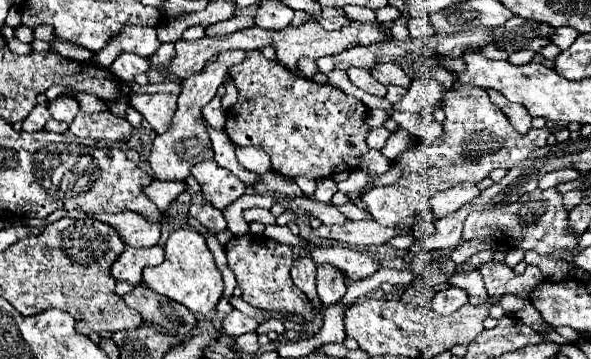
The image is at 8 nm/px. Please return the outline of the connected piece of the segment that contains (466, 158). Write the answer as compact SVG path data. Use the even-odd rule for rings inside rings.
M459 86L449 90L443 98L443 110L443 136L433 142L415 142L409 150L391 160L401 168L401 178L397 182L389 188L375 188L361 196L373 220L379 224L411 234L413 226L417 224L417 214L427 216L431 222L437 220L433 212L429 212L429 200L435 192L447 190L461 182L477 184L495 168L515 168L519 162L527 160L535 148L545 146L547 136L551 134L547 128L533 128L527 134L515 132L505 114L489 100L489 94L477 86Z

